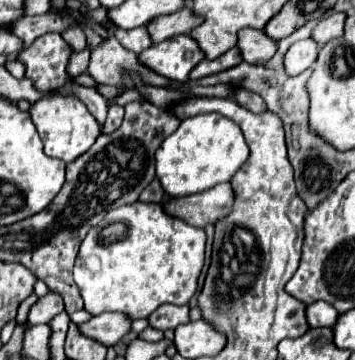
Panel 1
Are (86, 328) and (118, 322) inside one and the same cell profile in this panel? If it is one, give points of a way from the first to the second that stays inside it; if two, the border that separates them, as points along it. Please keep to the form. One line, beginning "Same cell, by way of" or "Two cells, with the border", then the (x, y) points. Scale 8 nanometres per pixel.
Same cell, by way of (113, 320)

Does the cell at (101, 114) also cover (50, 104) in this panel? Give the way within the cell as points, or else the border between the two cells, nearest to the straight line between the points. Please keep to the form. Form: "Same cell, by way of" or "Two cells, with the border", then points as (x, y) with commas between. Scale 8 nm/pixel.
Two cells, with the border (58, 92), (79, 97), (87, 106), (87, 109), (89, 109), (91, 115), (97, 120), (100, 128), (102, 128)

